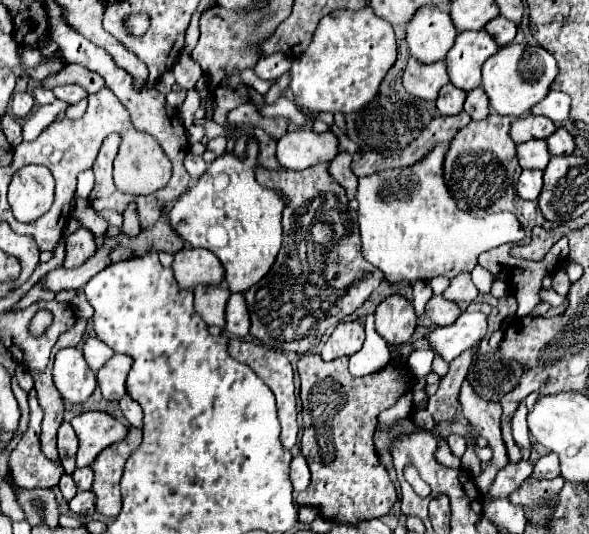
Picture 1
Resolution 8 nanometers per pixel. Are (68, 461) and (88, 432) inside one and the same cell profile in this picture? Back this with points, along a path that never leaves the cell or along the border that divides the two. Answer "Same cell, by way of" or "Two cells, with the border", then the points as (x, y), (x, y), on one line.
Two cells, with the border (70, 422), (79, 439), (79, 447), (76, 453), (78, 465)

